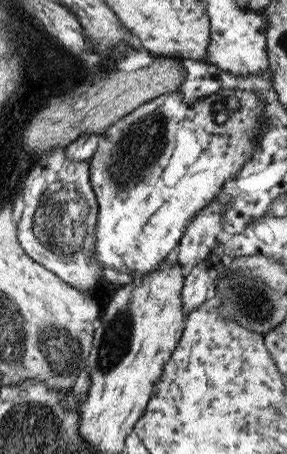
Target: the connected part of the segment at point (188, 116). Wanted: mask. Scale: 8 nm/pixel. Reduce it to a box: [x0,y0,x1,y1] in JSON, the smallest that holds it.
[90,89,264,276]

